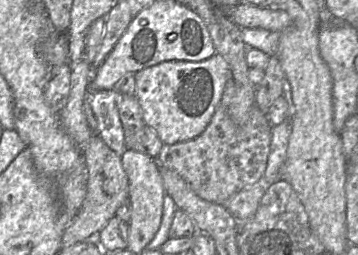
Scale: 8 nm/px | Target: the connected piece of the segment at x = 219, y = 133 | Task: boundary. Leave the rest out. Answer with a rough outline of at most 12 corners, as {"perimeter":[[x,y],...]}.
{"perimeter":[[220,104],[197,137],[163,144],[158,167],[219,205],[256,183],[272,125]]}

